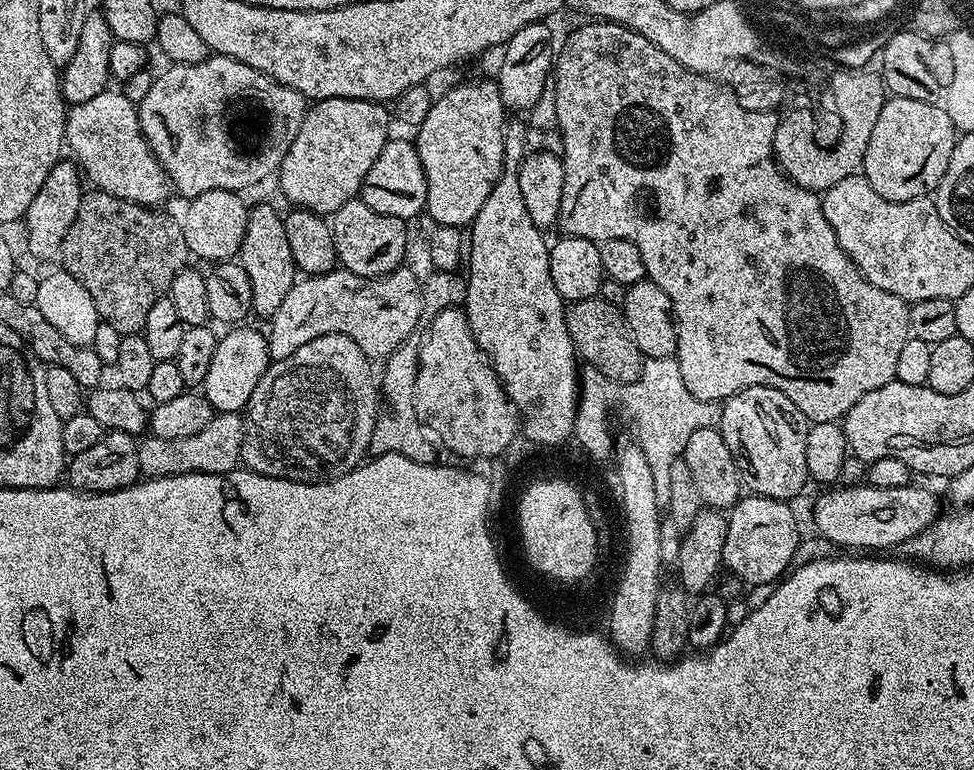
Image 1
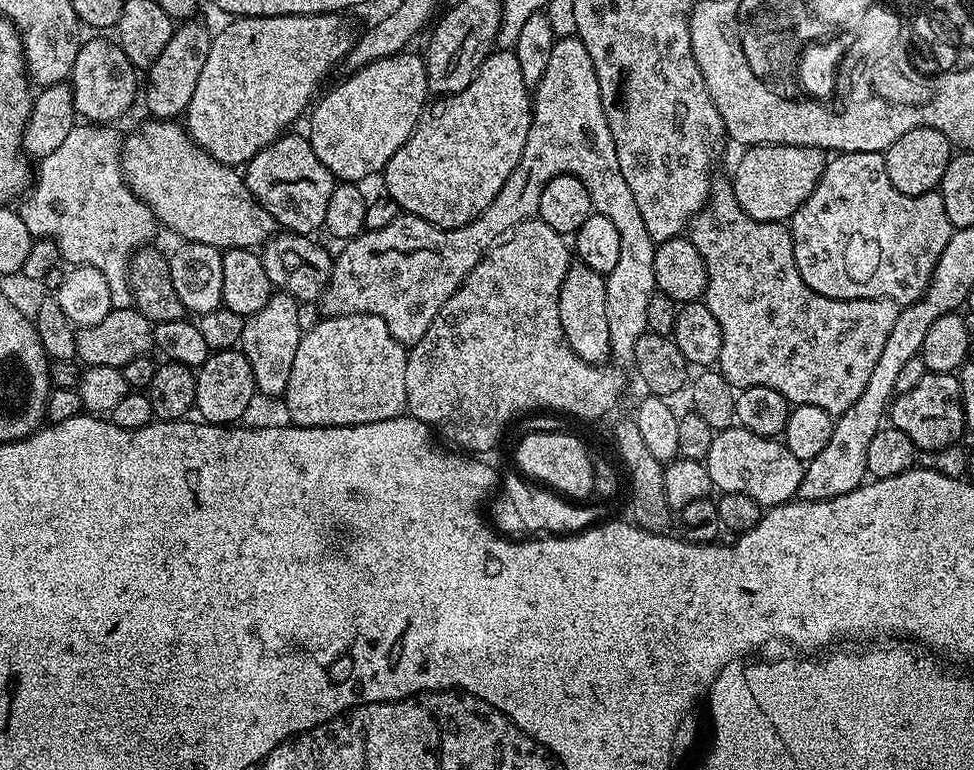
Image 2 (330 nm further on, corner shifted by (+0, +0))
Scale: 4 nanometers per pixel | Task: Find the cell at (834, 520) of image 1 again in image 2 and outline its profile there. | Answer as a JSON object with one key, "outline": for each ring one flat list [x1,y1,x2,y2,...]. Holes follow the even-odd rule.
{"outline":[[739,426,719,429,713,435,706,463,713,489,721,493,746,494,746,498,754,498,754,502,762,506,789,503,804,481,805,461,794,458,784,443]]}

